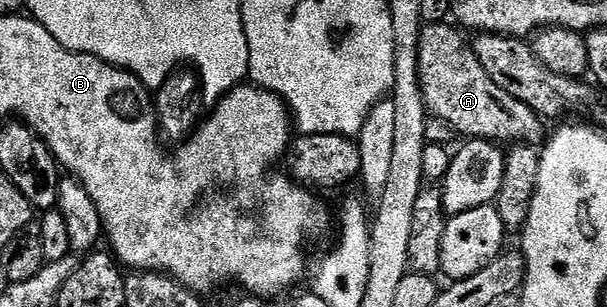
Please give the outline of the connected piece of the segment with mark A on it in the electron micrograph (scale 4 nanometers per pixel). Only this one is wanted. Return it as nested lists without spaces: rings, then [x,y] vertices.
[[[449,22],[423,26],[418,37],[418,77],[422,99],[431,116],[443,119],[454,131],[466,139],[513,141],[538,145],[543,142],[544,120],[524,101],[516,101],[512,93],[504,93],[476,61],[476,53],[469,42],[462,40],[461,30],[453,31]]]

